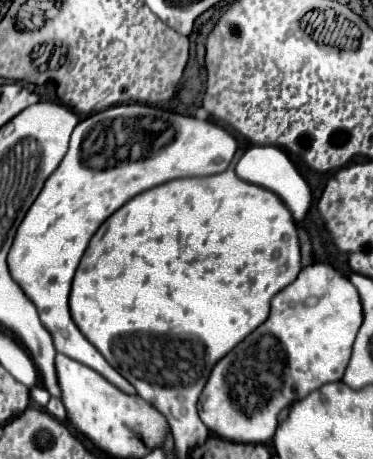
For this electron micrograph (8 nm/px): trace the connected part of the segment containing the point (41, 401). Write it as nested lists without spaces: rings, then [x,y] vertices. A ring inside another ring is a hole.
[[[41,386],[33,387],[30,391],[30,397],[34,404],[41,408],[44,408],[49,402],[49,398],[51,398],[51,396],[49,396],[49,392]]]

